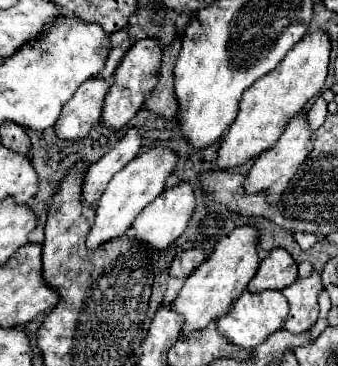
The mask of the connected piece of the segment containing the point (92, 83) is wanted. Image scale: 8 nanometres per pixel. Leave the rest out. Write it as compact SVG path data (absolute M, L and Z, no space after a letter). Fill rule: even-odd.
M91 78L81 84L75 96L65 104L59 120L55 122L55 132L63 140L79 140L89 134L93 126L101 122L103 100L111 84L103 78Z

